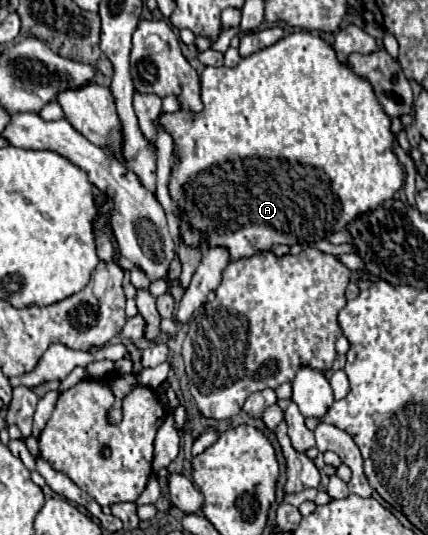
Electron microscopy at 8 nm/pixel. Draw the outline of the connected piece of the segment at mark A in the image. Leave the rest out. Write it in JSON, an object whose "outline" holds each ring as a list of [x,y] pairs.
{"outline":[[[296,31],[276,45],[270,45],[258,53],[252,53],[250,57],[244,57],[236,67],[206,67],[200,75],[200,95],[204,103],[202,113],[168,113],[158,117],[158,125],[164,125],[172,137],[176,151],[180,155],[178,163],[172,167],[170,177],[170,195],[190,217],[190,225],[198,225],[198,229],[206,229],[208,247],[214,245],[226,245],[230,249],[230,255],[234,259],[250,257],[260,251],[268,251],[272,245],[294,245],[294,243],[310,243],[326,239],[334,231],[342,231],[358,213],[366,213],[366,209],[374,209],[374,205],[382,205],[382,201],[392,199],[394,193],[404,185],[404,169],[402,163],[396,157],[394,145],[396,145],[396,133],[390,129],[390,117],[384,113],[374,87],[368,79],[354,73],[354,69],[348,63],[342,63],[332,49],[330,43],[326,43],[320,35],[314,35],[310,31]]]}

